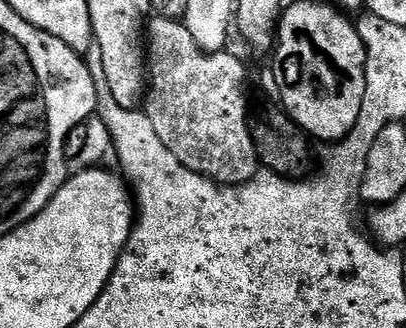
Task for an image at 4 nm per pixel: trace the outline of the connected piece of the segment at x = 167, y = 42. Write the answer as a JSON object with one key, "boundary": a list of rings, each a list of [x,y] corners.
{"boundary":[[[152,16],[145,27],[148,54],[148,91],[144,113],[160,136],[161,143],[173,155],[197,174],[208,177],[220,185],[241,185],[255,177],[260,160],[253,143],[250,107],[245,95],[247,71],[244,63],[231,51],[207,53],[194,42],[187,25],[182,20]]]}

